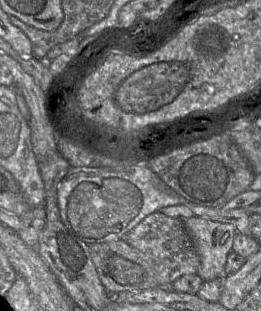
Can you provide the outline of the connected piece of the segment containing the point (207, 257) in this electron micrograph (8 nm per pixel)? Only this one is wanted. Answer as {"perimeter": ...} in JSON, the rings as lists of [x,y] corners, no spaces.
{"perimeter":[[[193,216],[183,220],[200,258],[197,275],[204,281],[224,278],[227,256],[232,251],[236,228],[227,223]]]}

